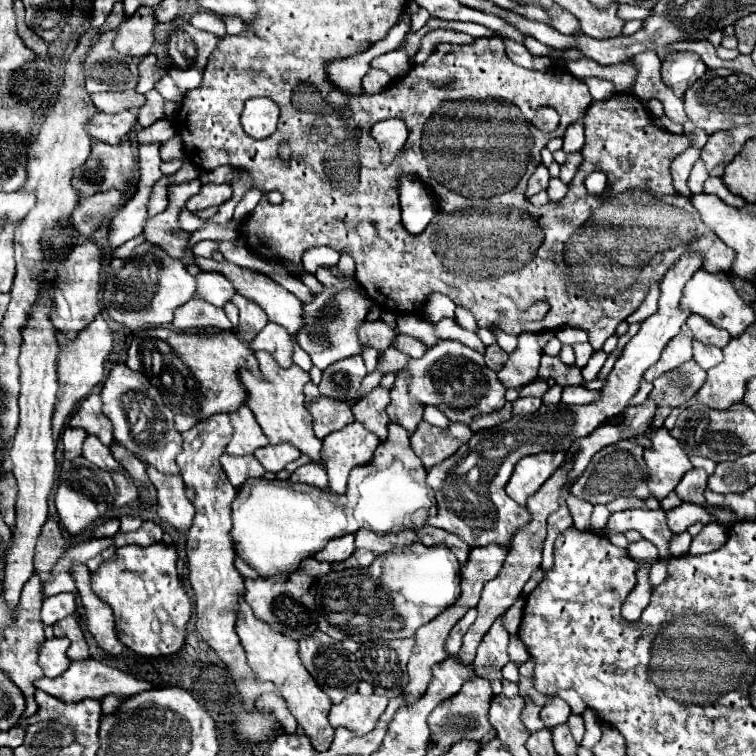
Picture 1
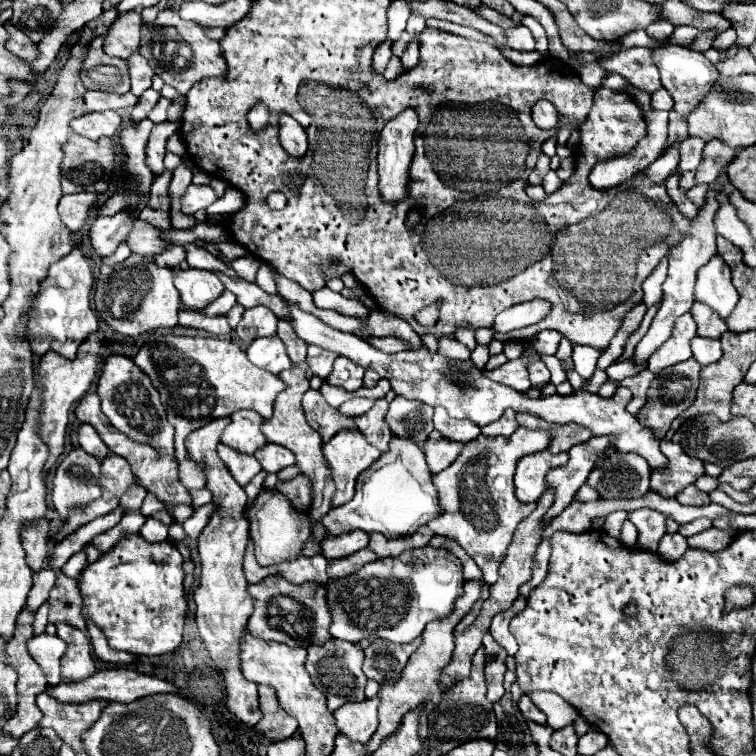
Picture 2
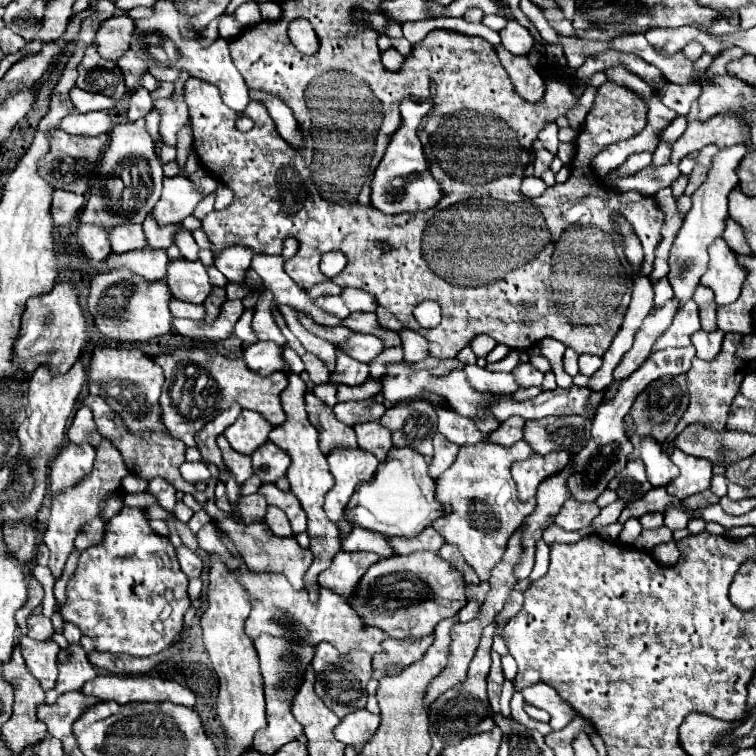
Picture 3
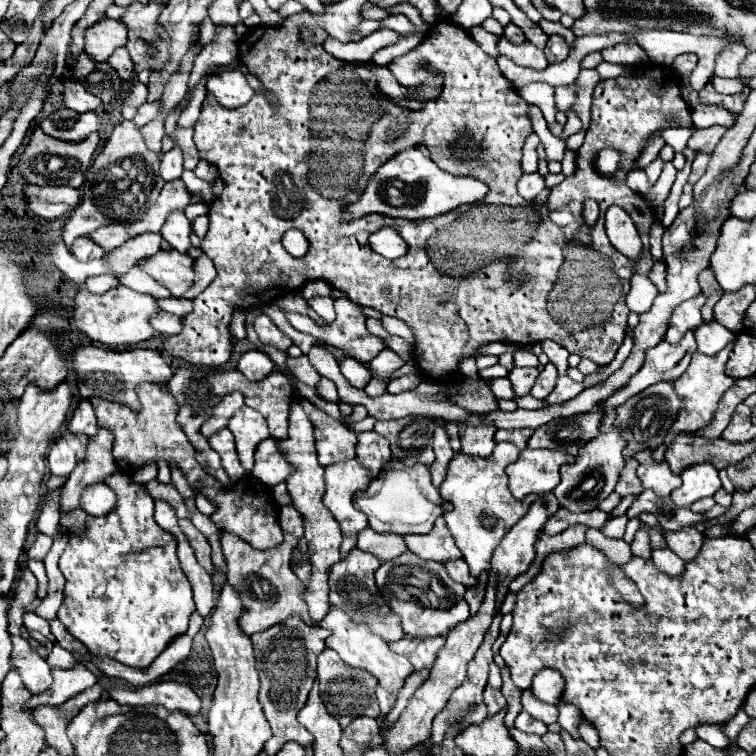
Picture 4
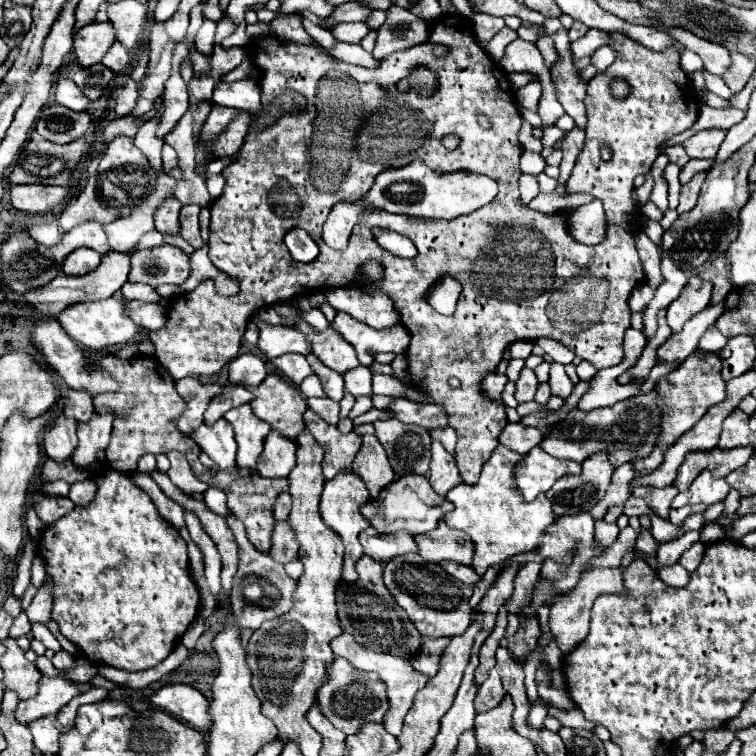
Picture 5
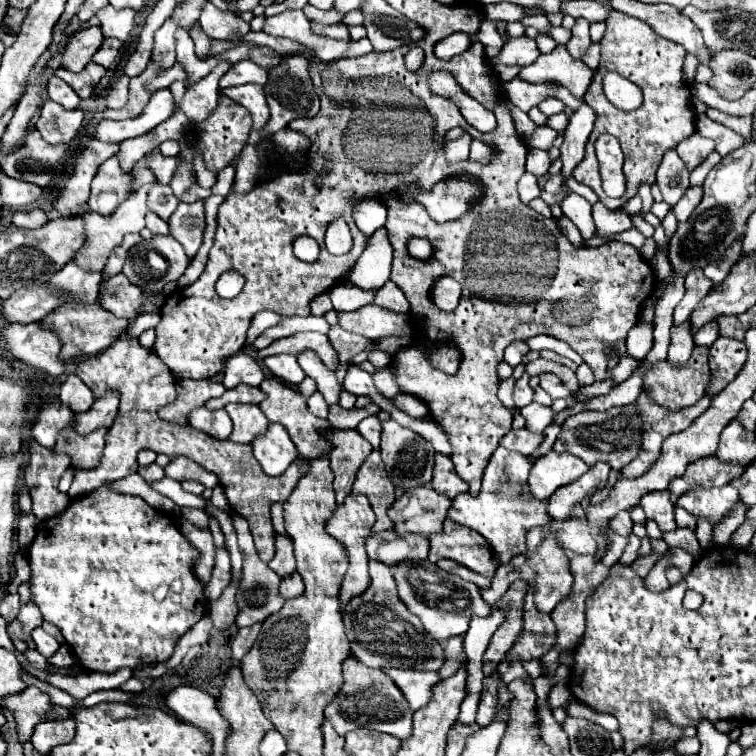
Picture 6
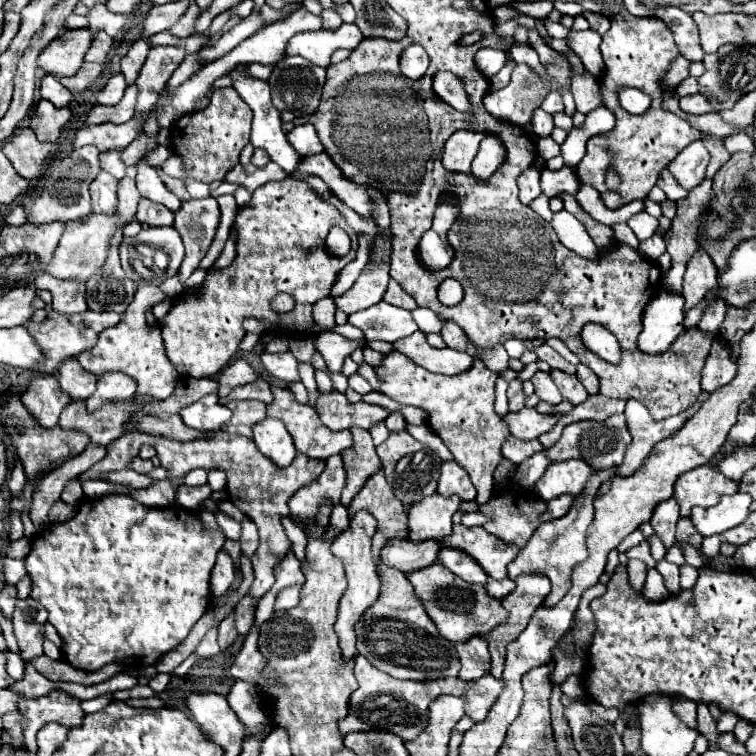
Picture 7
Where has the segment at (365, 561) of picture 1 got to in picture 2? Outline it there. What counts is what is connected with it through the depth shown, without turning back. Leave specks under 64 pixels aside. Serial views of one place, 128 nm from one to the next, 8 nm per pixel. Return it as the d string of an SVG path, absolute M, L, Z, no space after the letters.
M362 548L346 558L340 558L340 560L330 560L330 566L328 566L328 578L342 578L342 576L350 576L354 574L356 570L360 570L364 564L368 562L374 562L378 556L370 550L370 548Z

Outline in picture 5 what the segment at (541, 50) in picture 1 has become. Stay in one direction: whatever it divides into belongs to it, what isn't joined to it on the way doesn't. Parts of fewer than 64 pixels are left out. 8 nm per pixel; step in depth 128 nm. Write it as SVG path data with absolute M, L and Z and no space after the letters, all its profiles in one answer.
M522 26L522 28L518 28L518 34L522 40L536 42L540 36L544 36L544 28L542 26Z

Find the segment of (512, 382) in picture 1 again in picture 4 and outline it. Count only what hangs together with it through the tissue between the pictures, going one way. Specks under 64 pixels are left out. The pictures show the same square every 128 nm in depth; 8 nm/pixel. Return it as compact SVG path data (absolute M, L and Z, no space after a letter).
M508 378L492 380L492 382L490 382L490 388L492 388L492 392L496 394L496 398L502 398L502 400L512 400L512 398L514 398L512 384L510 384Z

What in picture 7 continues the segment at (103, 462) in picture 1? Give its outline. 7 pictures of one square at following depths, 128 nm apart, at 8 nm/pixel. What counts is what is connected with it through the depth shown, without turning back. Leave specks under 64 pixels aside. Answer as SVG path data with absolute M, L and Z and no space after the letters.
M68 358L60 364L60 386L64 392L70 394L72 400L86 400L94 390L98 378L90 372L86 372L76 358Z

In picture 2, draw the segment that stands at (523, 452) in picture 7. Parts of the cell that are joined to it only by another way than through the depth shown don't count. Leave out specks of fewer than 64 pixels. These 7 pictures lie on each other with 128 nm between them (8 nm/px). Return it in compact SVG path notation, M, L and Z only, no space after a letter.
M508 410L504 412L504 416L488 426L482 428L482 434L484 436L504 436L504 438L510 438L518 428L518 422L516 422L516 412L514 410Z

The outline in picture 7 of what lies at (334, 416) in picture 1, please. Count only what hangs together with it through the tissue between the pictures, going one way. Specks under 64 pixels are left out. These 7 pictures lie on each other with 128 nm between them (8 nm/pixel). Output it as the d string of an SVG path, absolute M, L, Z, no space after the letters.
M350 428L354 436L354 446L342 452L344 468L346 468L346 486L342 490L342 504L348 506L352 498L360 492L370 476L382 470L382 462L376 454L372 436L364 428Z

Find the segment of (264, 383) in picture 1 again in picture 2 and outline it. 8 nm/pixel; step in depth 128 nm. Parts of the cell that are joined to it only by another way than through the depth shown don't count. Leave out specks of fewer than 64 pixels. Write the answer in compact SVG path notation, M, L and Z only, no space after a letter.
M292 366L288 372L286 372L286 390L278 394L276 402L274 402L274 416L270 420L264 422L262 426L262 432L266 436L268 442L276 442L288 450L292 450L292 454L296 456L296 466L300 468L300 474L308 476L312 480L312 502L310 502L310 508L308 508L308 516L312 520L312 536L316 538L316 542L322 542L328 532L324 532L326 528L320 524L322 516L330 510L330 500L332 500L332 494L334 494L334 480L330 476L330 468L322 456L322 440L320 440L320 434L308 426L306 418L304 418L304 410L302 410L302 394L310 388L308 384L308 378L306 378L306 372L298 366Z

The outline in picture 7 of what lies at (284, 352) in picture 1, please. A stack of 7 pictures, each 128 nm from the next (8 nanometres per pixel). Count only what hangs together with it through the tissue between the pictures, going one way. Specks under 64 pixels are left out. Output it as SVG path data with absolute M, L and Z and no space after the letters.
M236 360L236 362L232 362L230 366L226 366L224 372L218 376L218 384L220 384L218 396L224 398L224 396L228 396L228 392L230 392L232 388L242 386L242 384L248 384L248 382L252 382L252 380L256 380L256 378L258 378L258 376L254 374L254 370L252 370L252 366L250 366L248 362Z

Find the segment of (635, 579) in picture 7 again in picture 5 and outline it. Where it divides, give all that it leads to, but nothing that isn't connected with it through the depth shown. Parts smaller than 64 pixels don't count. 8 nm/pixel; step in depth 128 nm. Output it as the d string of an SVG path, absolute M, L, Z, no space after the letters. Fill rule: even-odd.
M702 514L688 516L688 518L684 520L684 524L682 524L682 528L680 528L680 532L678 532L676 538L680 538L680 536L682 536L684 532L688 532L688 530L700 530L700 526L702 526ZM642 528L640 538L636 540L636 548L638 548L642 554L646 554L646 556L656 556L658 540L654 540L654 536L650 536L650 532Z

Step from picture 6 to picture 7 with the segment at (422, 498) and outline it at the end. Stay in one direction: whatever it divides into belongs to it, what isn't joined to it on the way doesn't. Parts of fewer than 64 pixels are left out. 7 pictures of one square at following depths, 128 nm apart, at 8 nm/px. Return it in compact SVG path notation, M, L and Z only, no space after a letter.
M440 494L426 496L422 502L412 504L408 508L408 524L410 524L410 540L444 540L452 534L452 516L460 510L460 498L450 496L444 498Z

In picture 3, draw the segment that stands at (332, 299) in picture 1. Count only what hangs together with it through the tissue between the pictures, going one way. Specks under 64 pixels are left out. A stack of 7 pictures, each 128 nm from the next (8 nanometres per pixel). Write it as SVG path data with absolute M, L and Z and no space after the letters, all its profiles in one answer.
M306 352L302 356L302 362L304 362L304 370L308 372L310 380L314 384L326 384L330 382L330 374L328 374L328 368L324 368L324 362L318 360L316 356L312 356L310 352Z

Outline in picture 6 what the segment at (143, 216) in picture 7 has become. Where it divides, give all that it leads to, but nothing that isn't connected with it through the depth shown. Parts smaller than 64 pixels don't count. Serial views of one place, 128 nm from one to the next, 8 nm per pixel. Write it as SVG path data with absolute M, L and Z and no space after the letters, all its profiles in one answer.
M148 210L146 212L146 228L152 232L152 234L168 234L168 222L162 220L156 212Z

